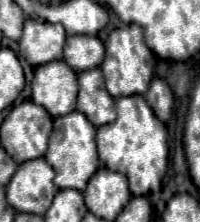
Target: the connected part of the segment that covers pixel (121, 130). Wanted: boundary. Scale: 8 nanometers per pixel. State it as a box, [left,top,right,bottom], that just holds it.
[96,95,168,195]

